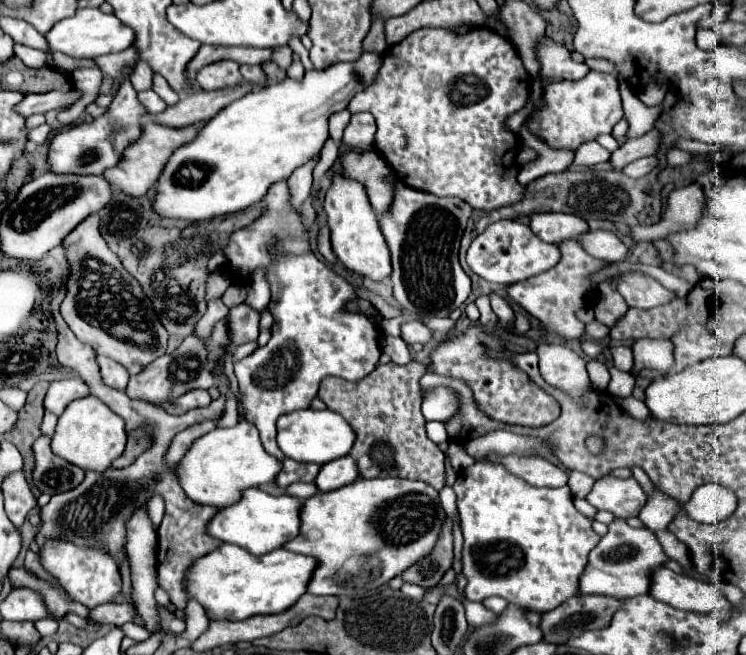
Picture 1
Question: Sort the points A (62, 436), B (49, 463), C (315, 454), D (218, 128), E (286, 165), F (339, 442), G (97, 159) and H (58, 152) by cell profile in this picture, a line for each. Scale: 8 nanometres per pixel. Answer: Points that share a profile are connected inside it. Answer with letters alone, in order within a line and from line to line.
A
B
C F
D E
G H

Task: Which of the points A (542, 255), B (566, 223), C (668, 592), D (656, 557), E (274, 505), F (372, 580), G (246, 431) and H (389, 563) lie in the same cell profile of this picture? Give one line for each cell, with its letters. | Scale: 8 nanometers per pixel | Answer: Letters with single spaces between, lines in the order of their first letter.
A
B
C
D
E
F H
G

